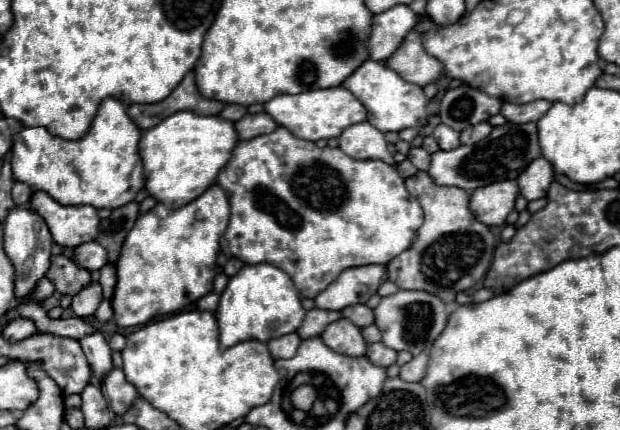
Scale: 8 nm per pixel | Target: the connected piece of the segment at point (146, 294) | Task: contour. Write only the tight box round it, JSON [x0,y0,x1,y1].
[111,184,229,328]

